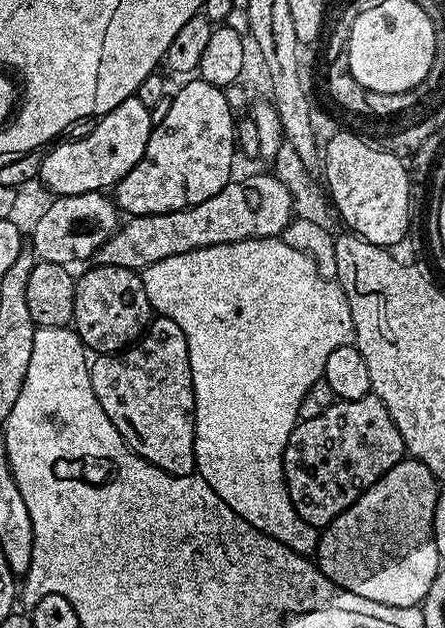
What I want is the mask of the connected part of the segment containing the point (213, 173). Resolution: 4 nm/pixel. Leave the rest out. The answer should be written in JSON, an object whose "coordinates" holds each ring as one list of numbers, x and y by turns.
{"coordinates":[[200,77,190,78,182,83,185,84,173,95,167,117,161,125,154,127,143,157,137,162,135,169,127,173,127,177,117,182,115,202,124,214,126,211,126,216,184,211,186,207,207,201,207,197,215,197,219,189,231,182,232,175,229,174,233,171,233,151,235,155,235,112,229,107,222,88,211,85]]}

